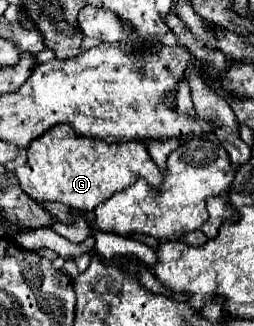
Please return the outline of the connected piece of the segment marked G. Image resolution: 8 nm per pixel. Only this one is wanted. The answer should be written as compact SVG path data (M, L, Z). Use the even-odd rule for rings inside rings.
M58 124L52 130L48 130L46 134L42 134L40 138L36 138L30 146L28 146L28 164L16 168L16 176L20 180L22 190L38 202L48 202L48 200L58 200L70 208L78 208L82 212L92 212L94 206L98 206L100 202L108 200L114 192L128 188L139 178L144 178L154 190L160 190L160 182L164 178L162 170L154 164L154 160L150 158L146 144L140 140L130 140L130 142L104 142L100 138L86 138L86 136L78 136L74 134L74 130L68 124Z

